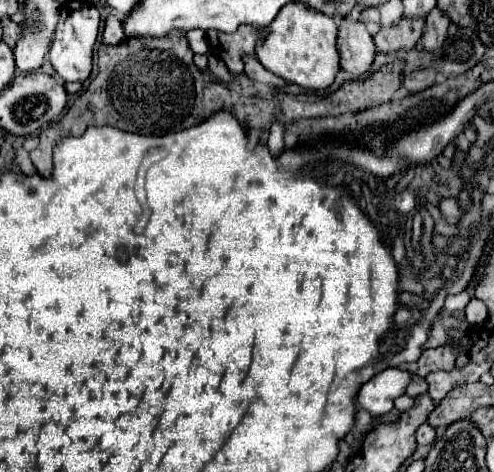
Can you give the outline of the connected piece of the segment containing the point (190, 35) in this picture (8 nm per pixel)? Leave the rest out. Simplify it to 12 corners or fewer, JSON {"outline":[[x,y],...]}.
{"outline":[[201,29],[187,31],[193,51],[209,51],[209,41]]}

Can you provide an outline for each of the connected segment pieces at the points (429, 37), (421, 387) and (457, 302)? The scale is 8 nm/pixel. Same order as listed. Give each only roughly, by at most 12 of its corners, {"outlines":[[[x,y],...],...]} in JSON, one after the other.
{"outlines":[[[435,7],[427,15],[421,45],[429,53],[441,53],[449,17]],[[415,375],[407,387],[409,397],[427,393],[427,381]],[[469,293],[449,295],[445,311],[463,311],[471,301]]]}

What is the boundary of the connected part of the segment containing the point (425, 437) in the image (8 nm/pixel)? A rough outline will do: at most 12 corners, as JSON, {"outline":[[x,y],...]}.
{"outline":[[427,423],[417,429],[417,443],[431,445],[435,429]]}

